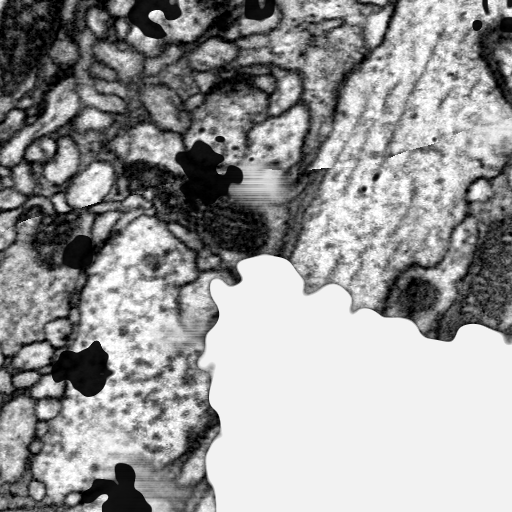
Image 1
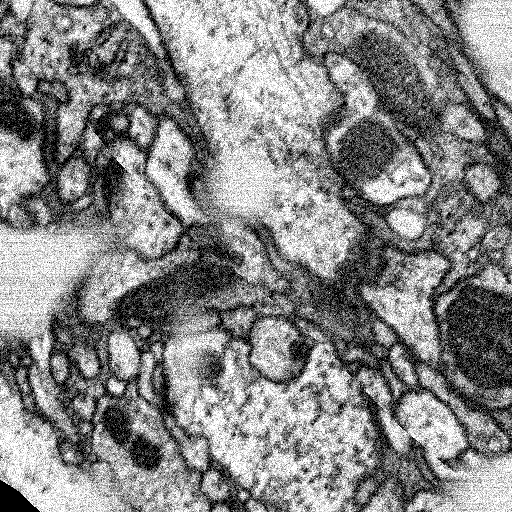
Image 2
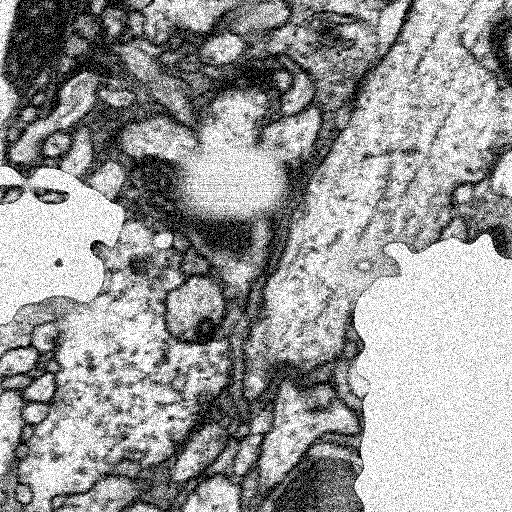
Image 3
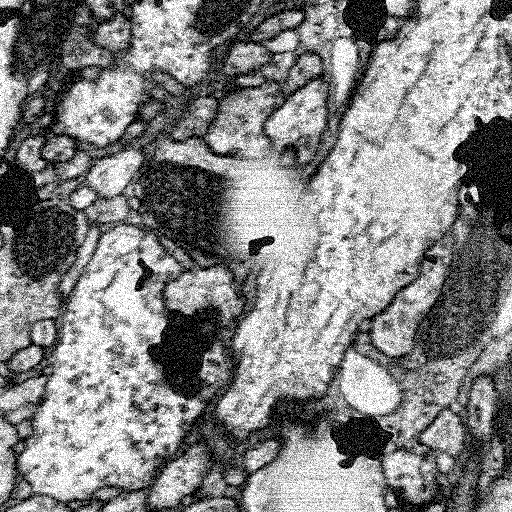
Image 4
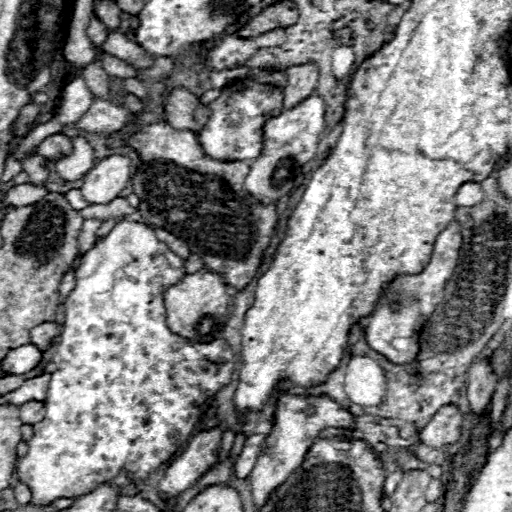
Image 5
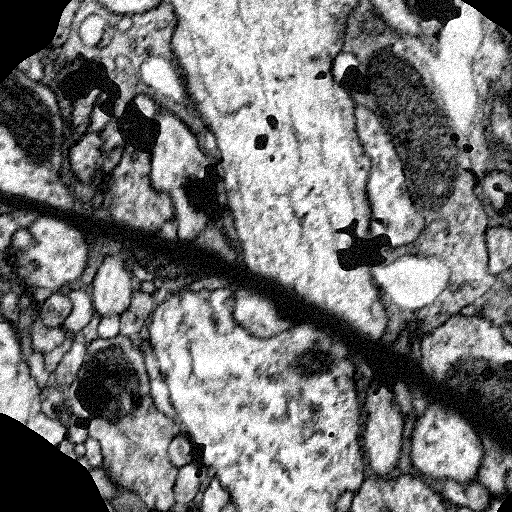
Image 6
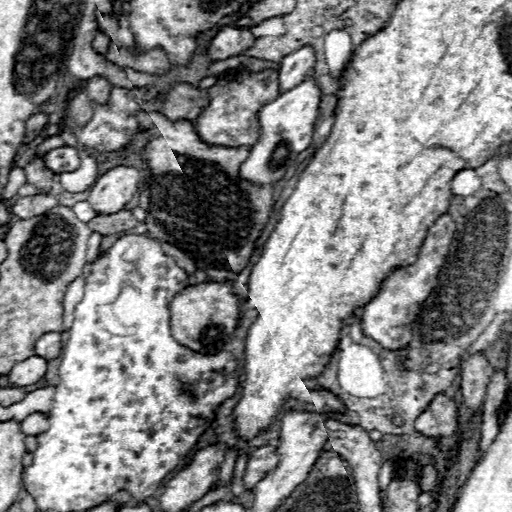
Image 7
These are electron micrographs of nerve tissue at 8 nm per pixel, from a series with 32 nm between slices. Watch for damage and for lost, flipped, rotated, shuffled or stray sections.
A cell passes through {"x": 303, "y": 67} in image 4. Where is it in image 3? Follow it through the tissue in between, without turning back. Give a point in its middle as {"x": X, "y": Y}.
{"x": 294, "y": 101}

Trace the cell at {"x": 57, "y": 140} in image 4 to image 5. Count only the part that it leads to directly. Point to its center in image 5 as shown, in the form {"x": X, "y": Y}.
{"x": 56, "y": 147}

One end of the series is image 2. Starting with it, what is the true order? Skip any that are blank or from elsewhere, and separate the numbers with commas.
2, 3, 1, 5, 7, 6, 4

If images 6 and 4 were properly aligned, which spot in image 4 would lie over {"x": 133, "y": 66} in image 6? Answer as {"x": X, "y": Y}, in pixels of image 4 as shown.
{"x": 334, "y": 34}

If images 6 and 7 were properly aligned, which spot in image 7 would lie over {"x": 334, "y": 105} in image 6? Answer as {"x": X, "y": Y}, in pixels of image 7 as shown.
{"x": 433, "y": 198}

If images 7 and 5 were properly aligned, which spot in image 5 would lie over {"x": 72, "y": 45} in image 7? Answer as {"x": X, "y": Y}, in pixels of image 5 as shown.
{"x": 67, "y": 33}

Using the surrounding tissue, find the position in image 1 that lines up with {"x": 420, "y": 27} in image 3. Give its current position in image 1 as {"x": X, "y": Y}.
{"x": 406, "y": 31}

